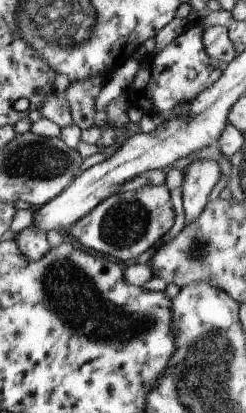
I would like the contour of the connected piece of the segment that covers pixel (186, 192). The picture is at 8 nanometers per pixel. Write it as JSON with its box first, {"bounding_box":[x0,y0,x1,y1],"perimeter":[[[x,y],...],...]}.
{"bounding_box":[179,159,219,223],"perimeter":[[[194,159],[182,169],[179,184],[185,223],[191,223],[203,211],[219,175],[219,165],[213,159]]]}

